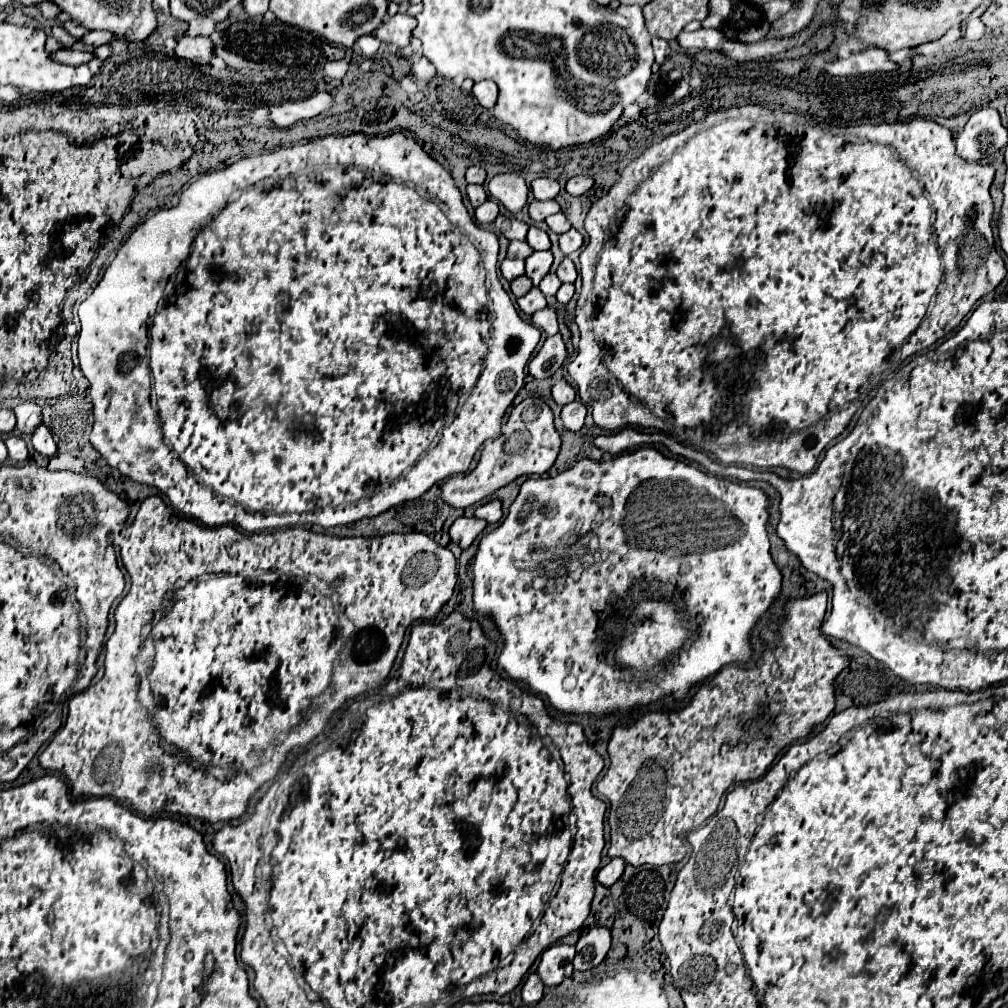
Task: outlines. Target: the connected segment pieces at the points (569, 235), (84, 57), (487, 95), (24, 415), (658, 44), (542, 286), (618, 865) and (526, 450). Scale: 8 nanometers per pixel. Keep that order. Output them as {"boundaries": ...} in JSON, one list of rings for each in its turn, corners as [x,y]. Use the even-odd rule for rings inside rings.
{"boundaries":[[[[571,228],[571,230],[567,230],[565,234],[559,236],[559,248],[561,248],[561,252],[565,256],[571,254],[571,252],[575,252],[575,250],[579,250],[581,244],[583,244],[583,236],[575,228]]],[[[67,48],[67,50],[59,50],[59,52],[55,52],[55,54],[51,54],[55,60],[61,60],[63,64],[73,64],[73,66],[77,66],[77,64],[83,64],[83,62],[91,62],[95,56],[93,56],[93,52],[79,52],[79,50],[71,50],[71,48]]],[[[483,80],[483,82],[477,82],[473,86],[473,94],[475,98],[479,100],[479,104],[487,110],[491,110],[495,104],[497,104],[497,96],[499,96],[499,90],[497,90],[497,84],[491,82],[491,80]]],[[[23,402],[13,408],[17,416],[17,430],[23,434],[33,434],[33,428],[41,424],[41,408],[35,402]]],[[[653,36],[653,38],[651,38],[651,46],[653,46],[653,50],[655,50],[655,62],[657,62],[657,64],[663,64],[663,60],[667,58],[667,48],[669,48],[669,44],[667,44],[663,38]]],[[[549,272],[549,274],[539,282],[539,290],[541,290],[545,296],[555,296],[557,290],[559,290],[559,286],[561,286],[561,280],[559,280],[553,272]]],[[[613,858],[607,866],[603,866],[599,872],[597,872],[597,884],[603,884],[603,886],[613,886],[621,874],[623,874],[623,868],[625,868],[625,862],[621,858]]],[[[527,398],[521,404],[513,406],[511,414],[507,416],[507,422],[503,424],[499,438],[485,444],[477,468],[465,474],[463,480],[455,480],[455,476],[451,476],[443,484],[441,500],[453,508],[465,510],[489,498],[499,488],[511,484],[519,476],[541,476],[549,472],[549,468],[557,460],[559,448],[561,448],[561,438],[553,426],[551,408],[541,398]]]]}

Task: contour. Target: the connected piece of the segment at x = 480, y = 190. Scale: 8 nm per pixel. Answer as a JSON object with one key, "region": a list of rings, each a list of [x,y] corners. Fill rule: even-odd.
{"region":[[[469,184],[467,186],[467,196],[469,196],[469,202],[473,204],[473,208],[481,206],[487,200],[487,192],[481,184]]]}

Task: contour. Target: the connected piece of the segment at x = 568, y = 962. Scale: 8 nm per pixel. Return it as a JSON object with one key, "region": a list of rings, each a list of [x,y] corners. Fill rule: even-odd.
{"region":[[[555,944],[547,948],[541,956],[537,974],[543,980],[545,986],[557,986],[573,972],[573,958],[575,958],[575,946],[569,944]]]}

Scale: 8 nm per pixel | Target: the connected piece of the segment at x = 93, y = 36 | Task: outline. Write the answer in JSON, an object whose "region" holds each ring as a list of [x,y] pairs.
{"region":[[[93,30],[89,32],[85,38],[81,38],[85,44],[93,44],[95,48],[111,42],[115,38],[115,34],[111,32],[103,32],[103,30]]]}

